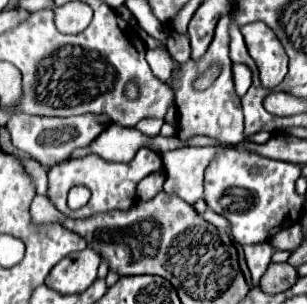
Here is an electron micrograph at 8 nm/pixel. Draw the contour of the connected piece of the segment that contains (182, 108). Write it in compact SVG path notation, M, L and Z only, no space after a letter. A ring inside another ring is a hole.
M224 16L218 26L216 26L216 34L212 44L208 46L206 54L200 60L188 60L186 64L182 64L176 72L176 76L172 78L174 90L176 90L176 112L178 112L178 138L186 140L192 136L212 136L220 142L226 144L238 144L244 140L244 118L242 118L242 106L240 106L240 98L234 90L234 80L232 80L232 60L228 56L228 24L230 24L230 16ZM212 62L222 62L222 74L218 76L216 84L210 86L208 90L194 90L194 78L200 76Z

